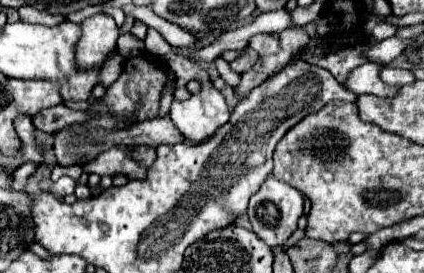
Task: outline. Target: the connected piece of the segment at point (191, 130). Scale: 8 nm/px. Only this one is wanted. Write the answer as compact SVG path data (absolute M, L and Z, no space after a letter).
M203 85L199 95L187 101L173 101L171 119L187 143L199 143L229 121L229 109L213 85Z

